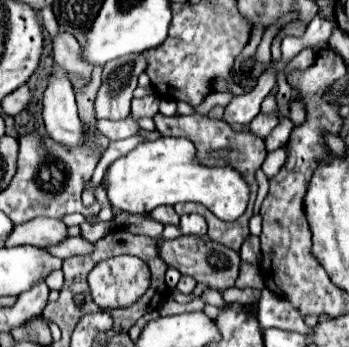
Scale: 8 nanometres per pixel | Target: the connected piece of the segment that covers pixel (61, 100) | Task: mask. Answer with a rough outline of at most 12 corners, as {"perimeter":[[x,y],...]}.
{"perimeter":[[56,68],[44,92],[48,136],[78,146],[74,88]]}

